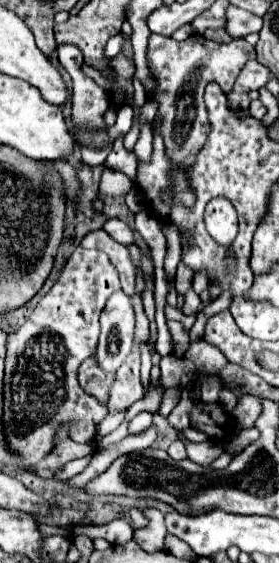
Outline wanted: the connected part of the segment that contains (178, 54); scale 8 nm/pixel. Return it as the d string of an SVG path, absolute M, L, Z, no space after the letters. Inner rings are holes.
M159 34L149 36L147 66L151 68L151 76L155 80L151 100L159 104L155 118L161 118L161 136L165 142L165 150L173 160L173 202L181 206L195 204L195 194L191 190L185 170L193 166L211 128L207 120L207 108L203 102L205 86L209 82L217 82L223 88L223 92L229 92L245 62L255 58L253 50L255 48L245 40L231 40L229 44L217 44L197 34L189 36L183 42Z

